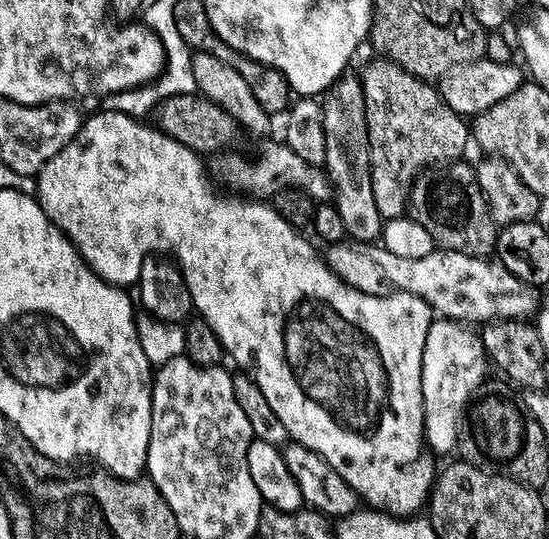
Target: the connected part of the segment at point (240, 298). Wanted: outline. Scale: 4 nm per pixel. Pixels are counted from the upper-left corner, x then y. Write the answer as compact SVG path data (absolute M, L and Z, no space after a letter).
M107 110L108 112L96 112L92 117L85 119L81 123L78 134L75 136L70 143L63 148L58 150L58 154L54 154L54 158L47 160L44 165L40 167L38 175L35 177L36 181L36 190L35 197L39 200L42 210L50 218L50 222L54 222L54 226L58 226L60 231L72 241L72 245L76 247L76 251L80 253L82 259L89 264L90 267L94 270L94 274L98 274L101 278L104 279L107 284L114 284L117 286L129 286L128 284L135 285L140 278L140 271L142 270L142 262L150 255L153 254L167 254L174 261L177 268L180 269L180 273L184 275L184 281L186 286L190 290L190 298L192 299L192 306L195 312L195 315L201 320L205 320L210 326L210 330L214 330L214 334L218 334L218 338L222 342L225 353L229 357L233 356L238 363L241 364L241 369L248 370L248 367L252 364L252 369L250 369L250 375L253 380L256 381L258 390L262 390L262 394L266 394L266 402L270 402L270 410L274 410L274 414L278 414L278 422L282 422L282 426L286 426L289 437L293 441L301 444L304 447L308 447L310 450L314 451L315 454L320 455L326 463L328 463L334 470L342 476L342 478L348 483L350 487L356 491L356 495L359 496L359 499L363 501L369 509L379 510L382 512L388 513L390 516L399 516L401 518L412 518L417 515L416 512L425 507L430 499L430 493L432 491L433 483L438 475L438 464L435 464L431 460L433 457L425 451L425 442L424 442L424 411L422 410L422 354L424 353L424 347L426 346L426 334L428 333L428 327L432 325L434 319L434 313L431 308L428 307L427 302L422 298L417 296L411 296L405 292L393 292L386 296L371 296L365 292L360 292L357 288L351 288L345 280L338 278L338 274L334 274L330 269L328 269L328 263L324 261L323 255L318 251L316 253L317 245L313 243L311 239L307 240L305 233L303 231L297 230L290 221L287 221L286 218L282 216L271 203L261 202L256 198L245 198L240 194L229 194L227 191L216 193L217 185L214 183L213 177L210 175L209 169L206 167L205 161L204 164L202 161L201 153L190 150L186 146L182 146L182 142L174 142L174 138L170 138L165 132L160 131L159 127L153 126L152 128L145 122L143 119L137 118L135 116L128 116L124 112L119 110Z

